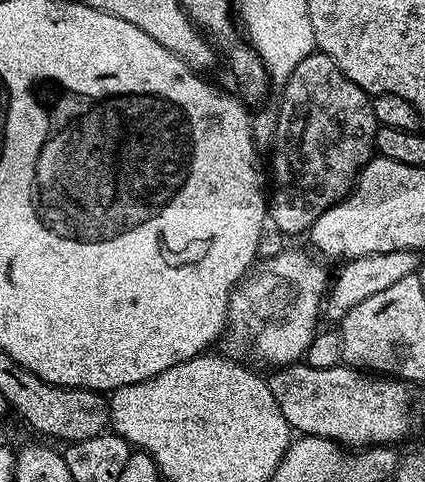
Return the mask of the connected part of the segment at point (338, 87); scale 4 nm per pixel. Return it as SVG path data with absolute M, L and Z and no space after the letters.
M314 50L307 57L302 58L301 62L297 64L297 68L289 74L281 89L283 89L283 101L277 104L276 134L269 149L269 156L271 156L269 220L277 230L283 232L284 237L291 238L291 236L297 235L298 232L303 232L303 234L310 233L313 222L317 222L317 218L321 218L321 214L325 214L325 210L329 210L337 202L344 200L351 192L355 186L355 181L359 178L359 172L373 159L377 125L375 123L375 115L373 114L373 106L371 105L372 97L365 90L361 90L361 86L357 86L357 82L345 78L345 74L339 69L337 62L333 62L333 58L329 58L324 52Z

